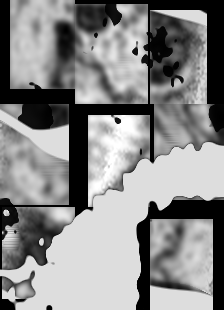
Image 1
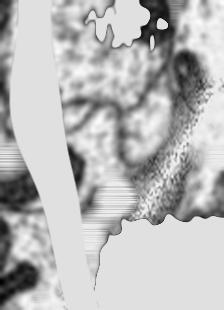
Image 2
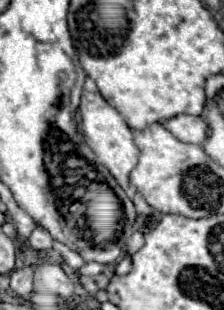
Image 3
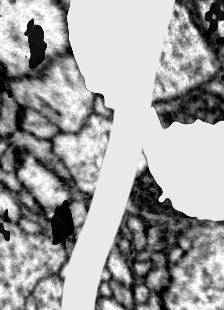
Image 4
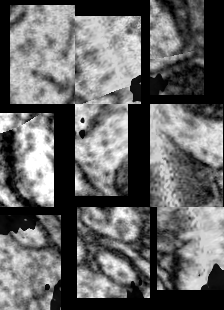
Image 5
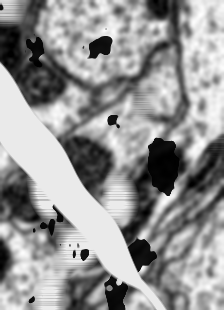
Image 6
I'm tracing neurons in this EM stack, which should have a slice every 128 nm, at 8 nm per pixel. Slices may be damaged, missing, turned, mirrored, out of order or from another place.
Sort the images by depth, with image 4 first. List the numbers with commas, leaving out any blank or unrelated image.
4, 5, 6, 1, 2, 3

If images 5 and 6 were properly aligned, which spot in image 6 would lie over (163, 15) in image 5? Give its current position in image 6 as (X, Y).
(52, 8)

